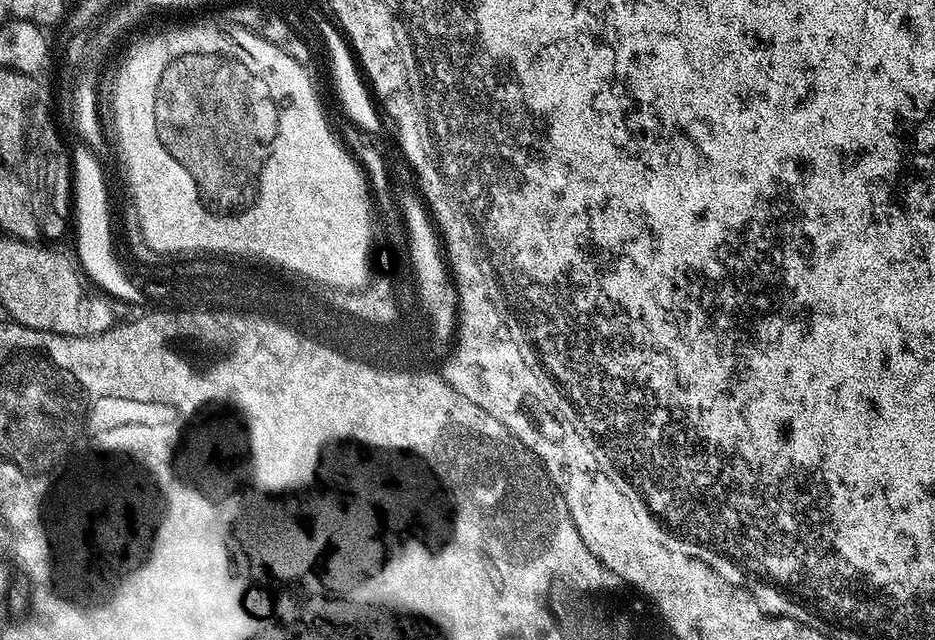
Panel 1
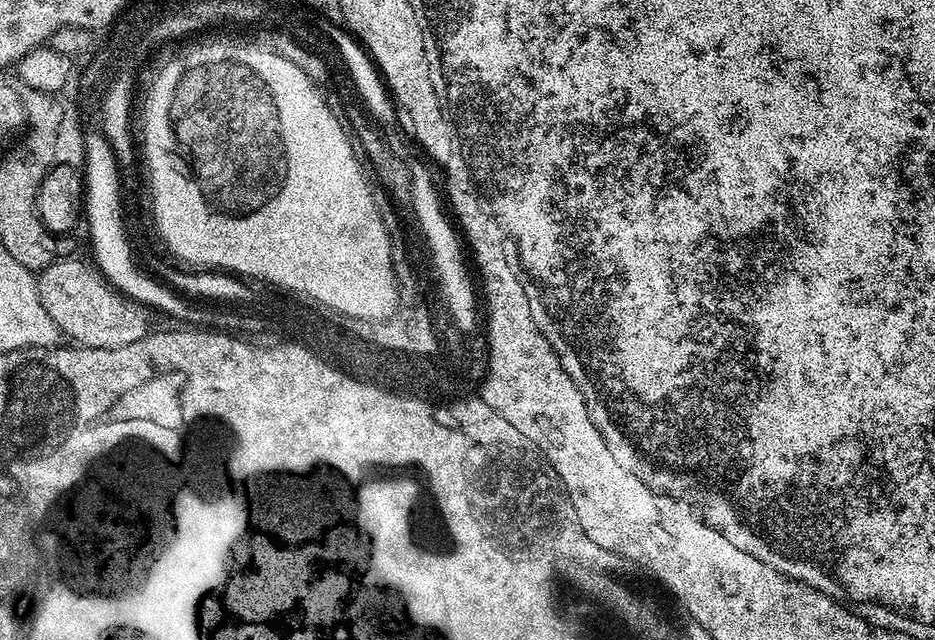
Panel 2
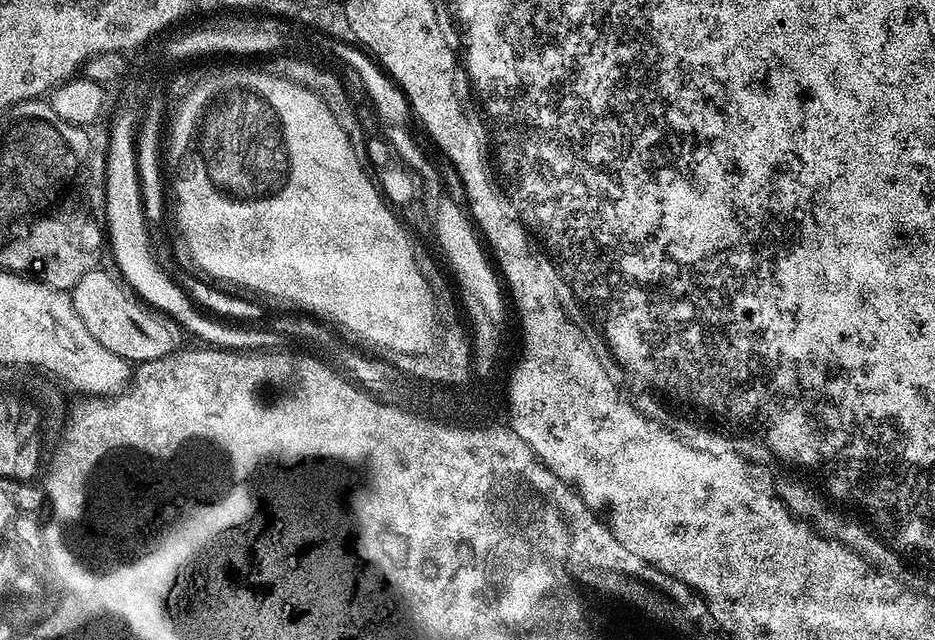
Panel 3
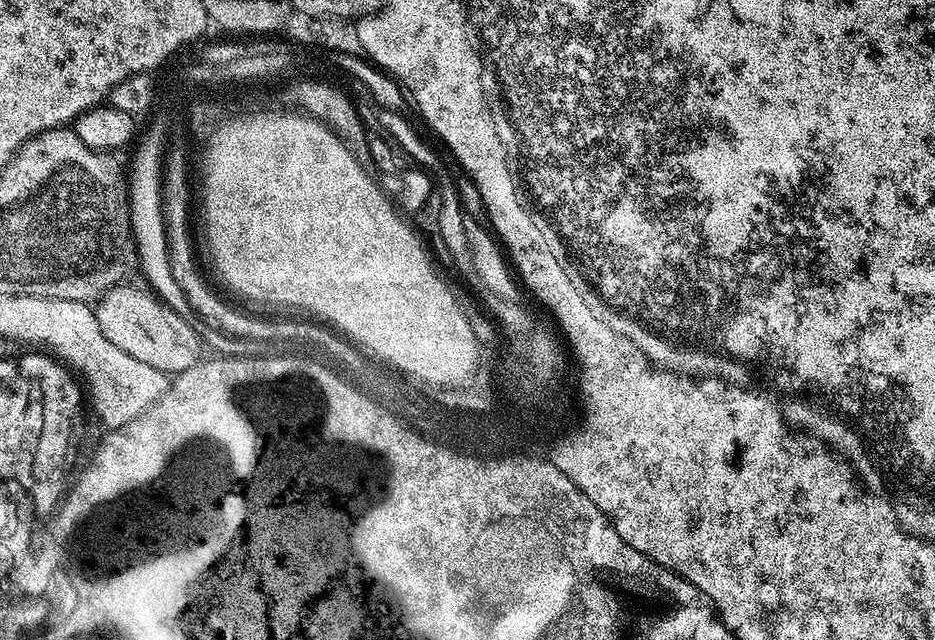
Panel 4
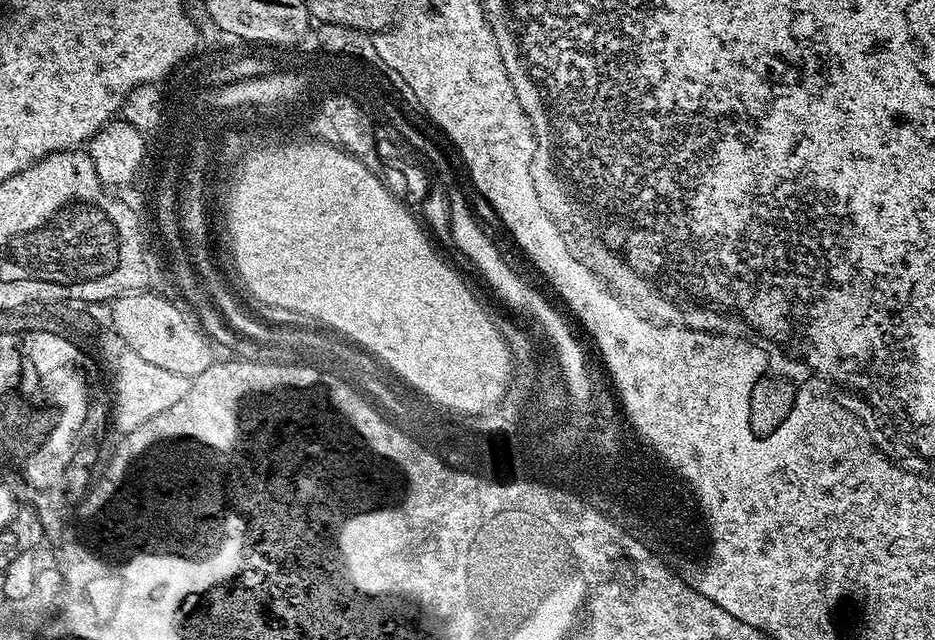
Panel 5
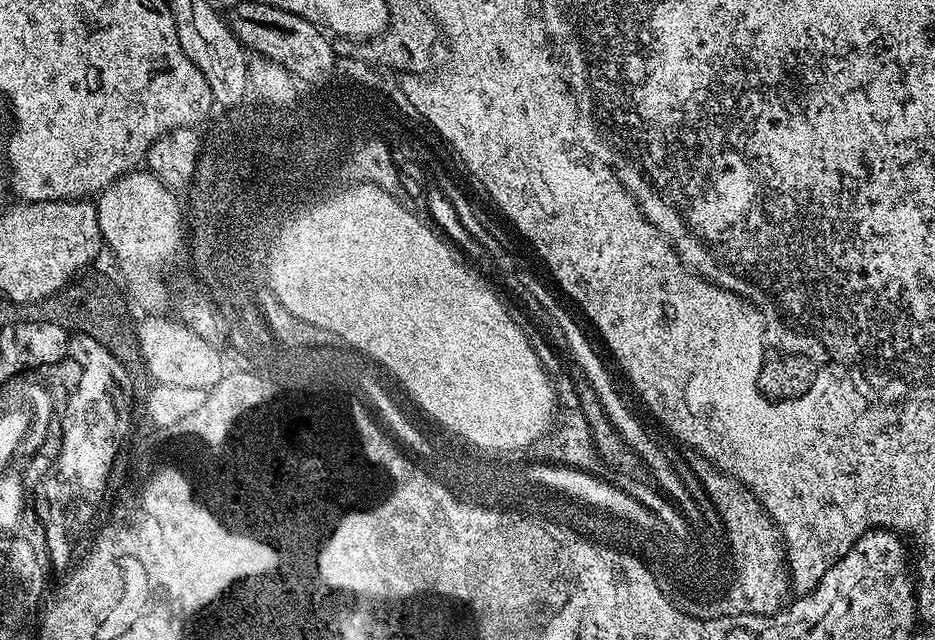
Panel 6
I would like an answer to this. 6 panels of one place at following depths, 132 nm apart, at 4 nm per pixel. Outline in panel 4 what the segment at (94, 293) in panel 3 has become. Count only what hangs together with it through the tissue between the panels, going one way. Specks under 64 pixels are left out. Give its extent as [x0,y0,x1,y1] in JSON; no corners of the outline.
[94,282,202,374]

